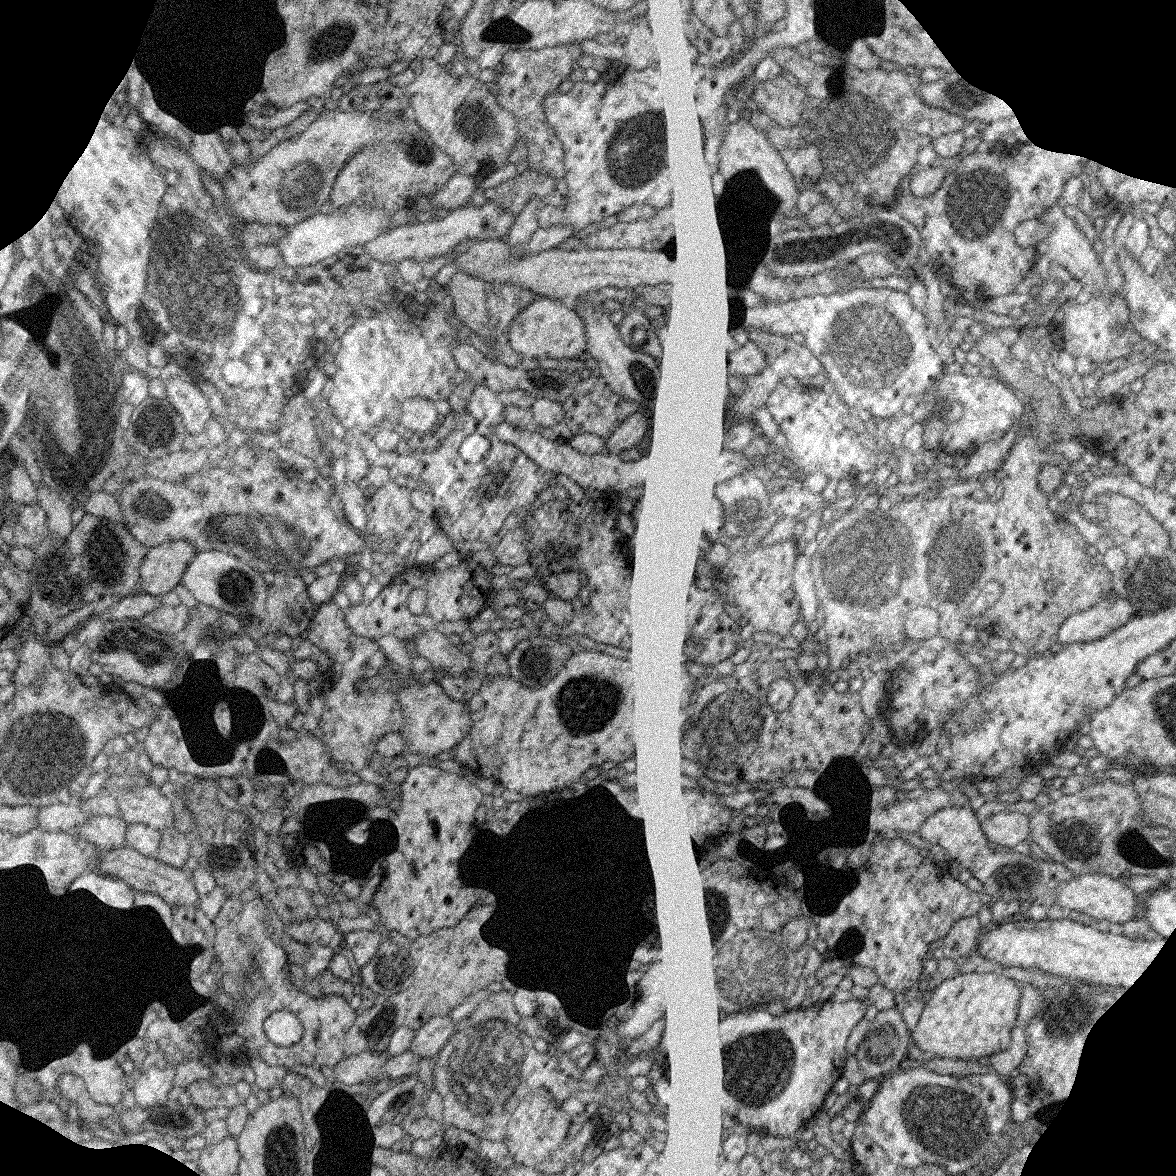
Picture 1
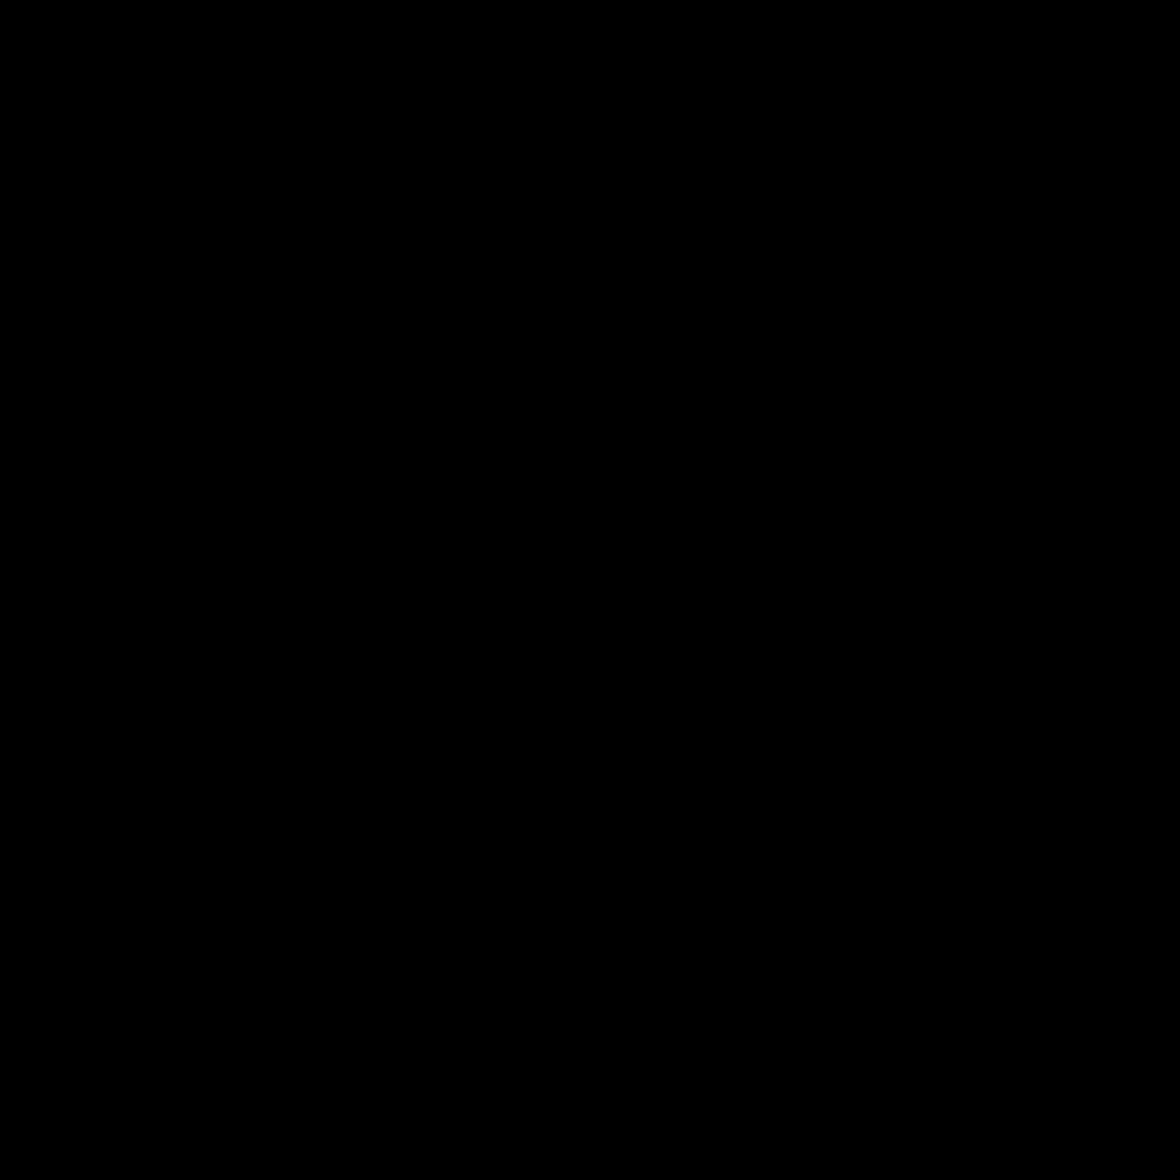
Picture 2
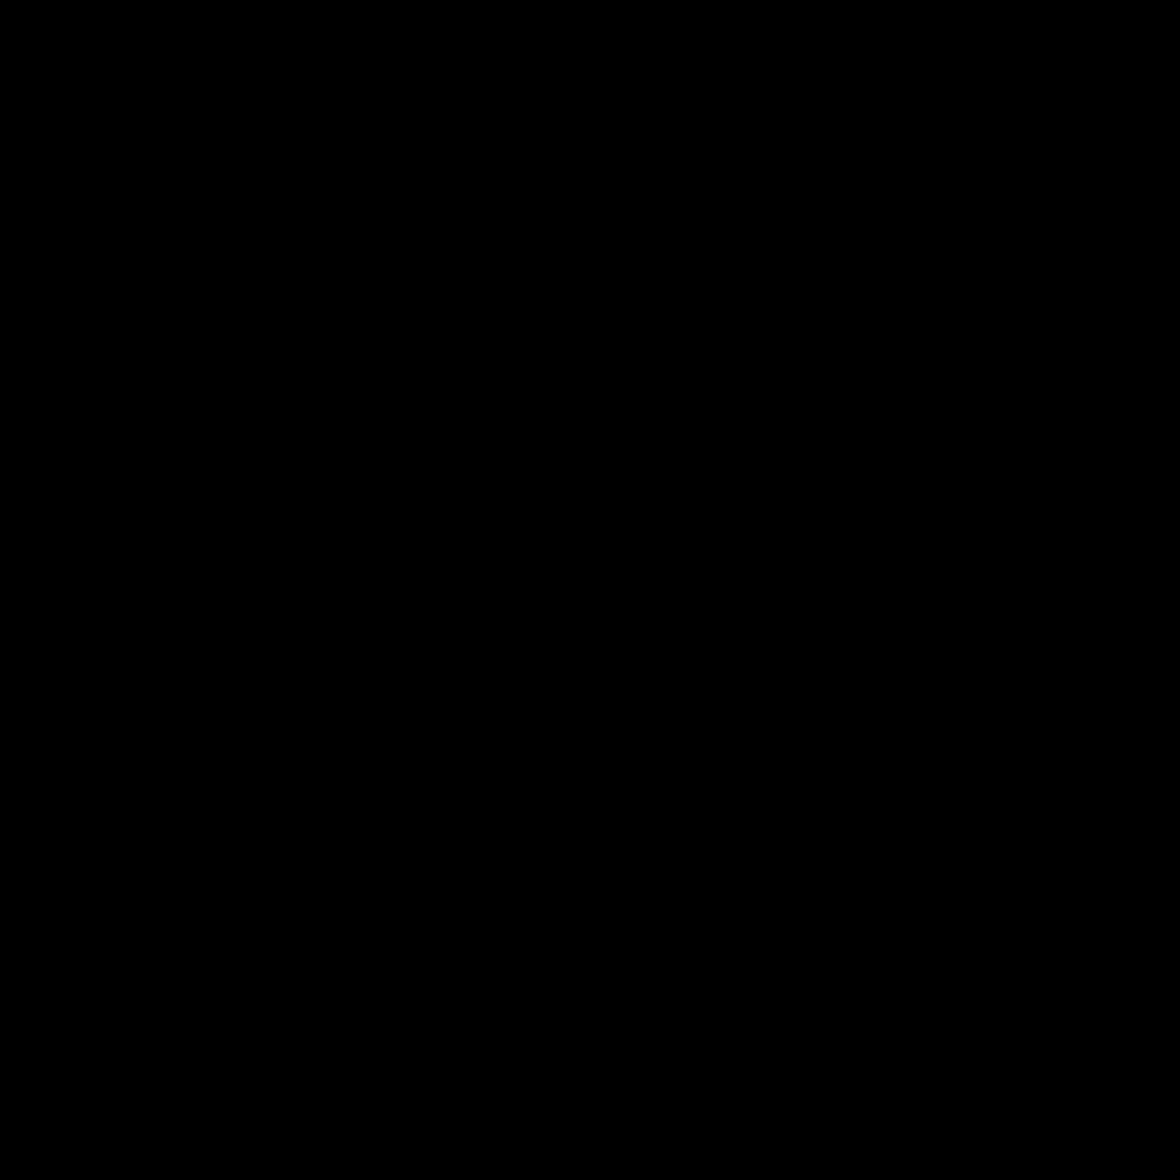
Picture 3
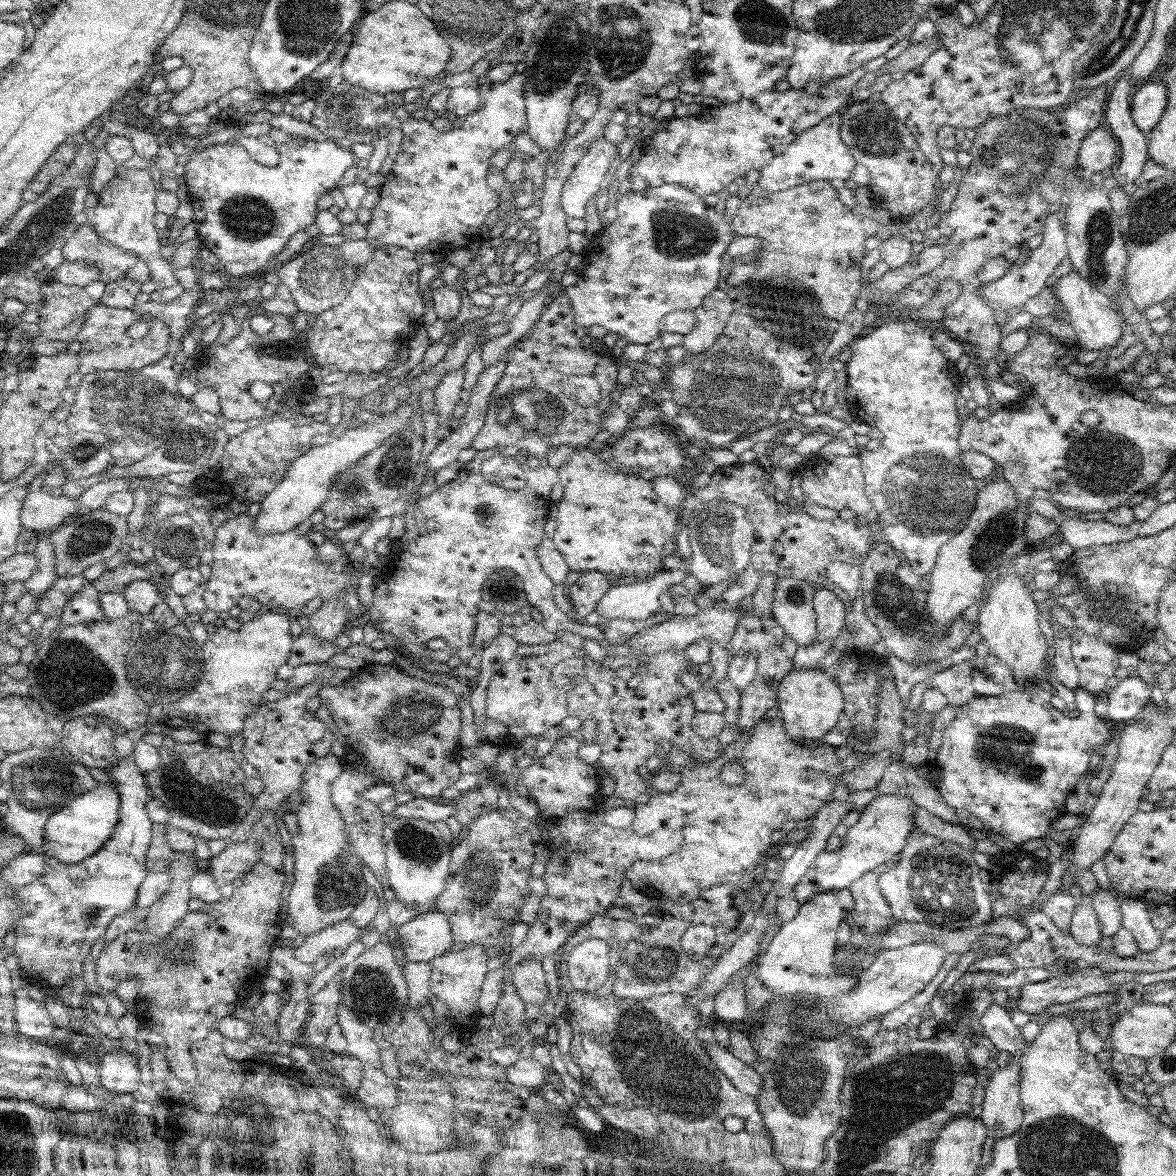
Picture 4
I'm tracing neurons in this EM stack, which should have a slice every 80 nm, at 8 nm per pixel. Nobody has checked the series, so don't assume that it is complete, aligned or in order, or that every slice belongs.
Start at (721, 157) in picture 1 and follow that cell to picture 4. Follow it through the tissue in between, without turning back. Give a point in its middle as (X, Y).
(1008, 622)

